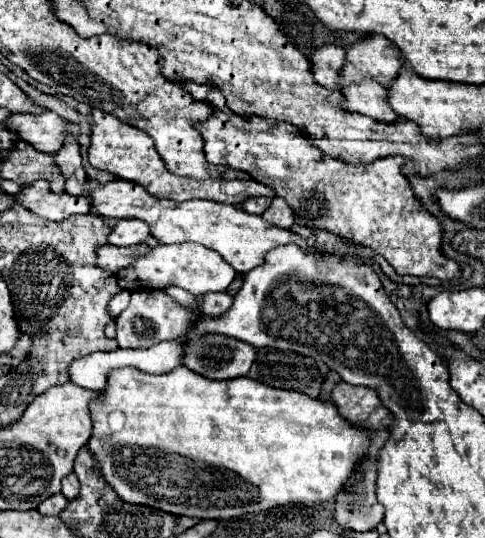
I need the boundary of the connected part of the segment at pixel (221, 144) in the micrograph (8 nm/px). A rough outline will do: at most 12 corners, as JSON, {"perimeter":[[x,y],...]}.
{"perimeter":[[221,90],[197,124],[209,164],[275,190],[297,224],[451,280],[441,224],[403,156],[349,164],[287,122],[239,116]]}

